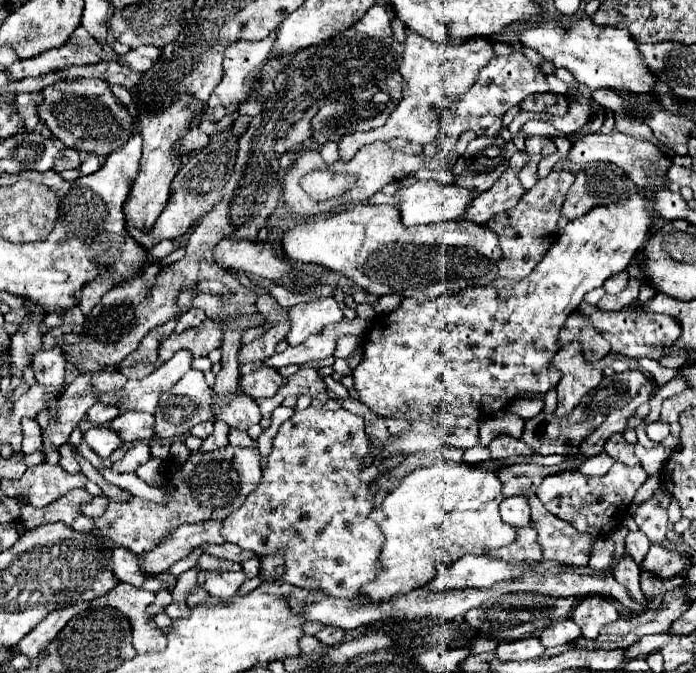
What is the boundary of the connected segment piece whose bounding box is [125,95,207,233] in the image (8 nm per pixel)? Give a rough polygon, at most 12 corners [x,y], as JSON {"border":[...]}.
{"border":[[181,95],[141,111],[143,155],[125,215],[149,231],[181,161],[173,151],[207,105]]}

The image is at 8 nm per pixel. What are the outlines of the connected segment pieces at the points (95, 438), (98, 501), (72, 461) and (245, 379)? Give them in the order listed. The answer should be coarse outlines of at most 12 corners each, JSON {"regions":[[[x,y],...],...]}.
{"regions":[[[91,427],[87,443],[99,457],[109,457],[123,441],[109,427]],[[93,497],[81,506],[85,516],[97,518],[105,512],[106,497]],[[61,445],[59,465],[67,473],[79,473],[81,467],[69,447]],[[263,367],[243,375],[251,397],[273,397],[287,383],[277,369]]]}

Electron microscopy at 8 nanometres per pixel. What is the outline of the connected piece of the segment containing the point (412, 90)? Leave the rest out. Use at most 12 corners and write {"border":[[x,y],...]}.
{"border":[[407,31],[401,103],[387,123],[339,139],[427,145],[441,115],[495,57],[493,41],[433,43]]}

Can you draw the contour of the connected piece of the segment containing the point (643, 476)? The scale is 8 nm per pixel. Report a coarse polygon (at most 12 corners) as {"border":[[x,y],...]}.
{"border":[[615,463],[603,477],[567,471],[537,489],[577,531],[621,527],[649,475]]}

